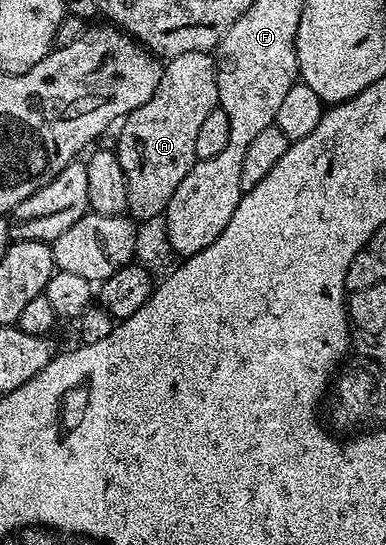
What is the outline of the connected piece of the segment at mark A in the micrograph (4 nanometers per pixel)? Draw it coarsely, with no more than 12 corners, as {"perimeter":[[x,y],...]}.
{"perimeter":[[172,56],[115,150],[134,220],[164,216],[218,110],[217,60]]}

